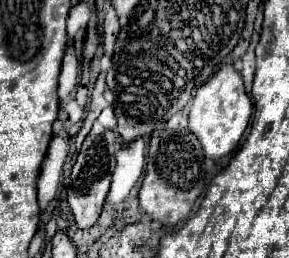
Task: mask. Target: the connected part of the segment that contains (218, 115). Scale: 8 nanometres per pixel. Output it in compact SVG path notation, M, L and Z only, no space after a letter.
M224 65L196 91L196 95L192 99L192 107L190 107L188 127L202 143L206 157L220 159L234 151L234 147L238 145L238 141L250 121L250 115L252 115L252 103L244 91L242 75L232 65Z

